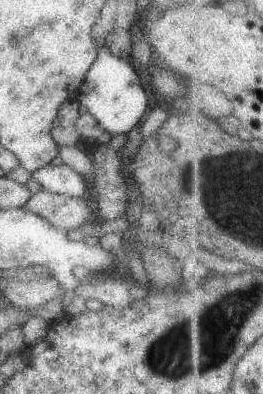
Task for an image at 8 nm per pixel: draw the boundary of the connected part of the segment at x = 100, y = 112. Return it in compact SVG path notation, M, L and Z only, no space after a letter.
M103 46L96 50L96 58L89 66L81 85L77 88L75 99L87 109L98 125L112 135L123 135L139 121L145 111L146 98L132 62L111 55Z

